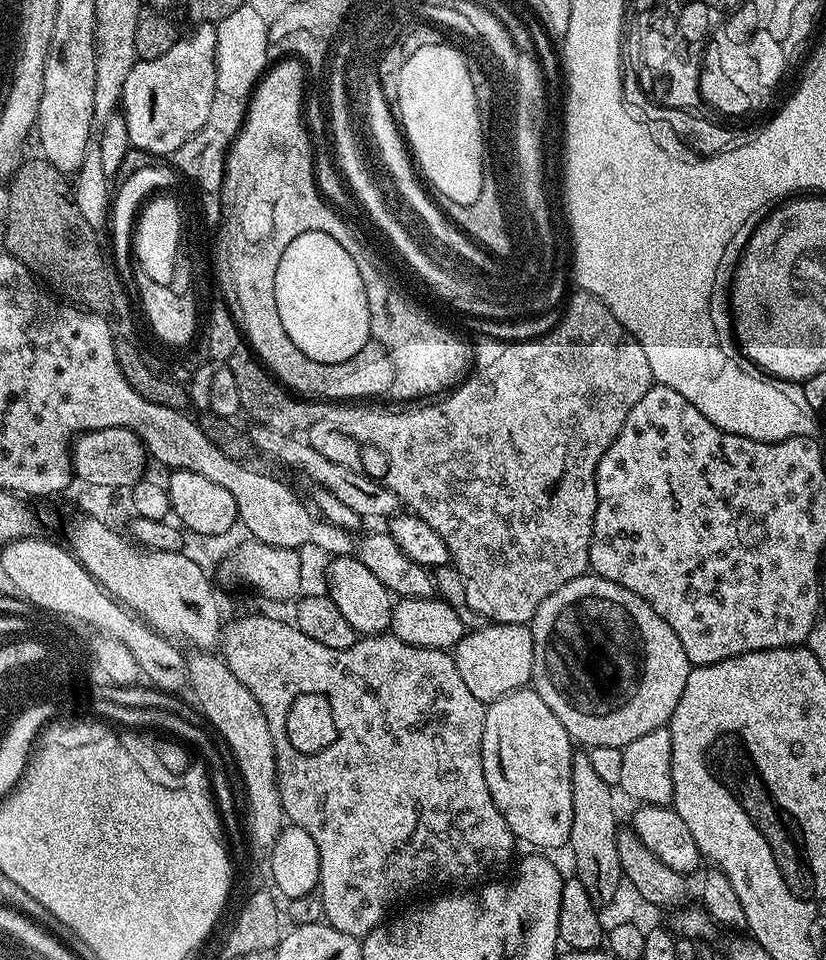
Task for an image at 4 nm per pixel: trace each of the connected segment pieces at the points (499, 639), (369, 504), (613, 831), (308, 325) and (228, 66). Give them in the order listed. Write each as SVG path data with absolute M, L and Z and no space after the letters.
M485 623L465 631L454 649L454 659L458 674L462 674L462 682L466 682L474 698L485 702L497 700L531 681L534 666L532 629L528 624Z
M253 423L250 429L251 445L255 448L261 448L268 456L273 456L276 460L281 460L284 464L290 464L296 471L302 472L311 483L319 488L330 490L334 498L339 498L343 504L350 506L354 514L362 518L368 516L384 516L391 518L401 511L402 505L400 499L386 486L382 486L380 481L371 480L365 472L355 472L338 462L330 462L324 454L318 454L314 446L310 446L307 439L297 438L295 435L270 430L270 426L262 426Z
M576 750L572 754L572 770L570 772L570 790L574 818L570 826L570 838L567 847L572 848L572 860L576 863L575 879L586 886L586 894L597 906L605 906L616 896L622 885L622 873L618 862L618 823L616 824L616 800L612 797L613 785L602 782L602 778L594 770L590 758L583 751Z
M302 234L294 238L290 246L286 246L286 254L282 254L282 262L278 262L278 274L274 278L274 298L278 302L278 318L282 318L286 334L290 334L290 342L294 342L294 346L298 346L306 358L337 364L354 358L366 346L370 332L366 290L362 290L362 278L358 278L354 261L329 235Z
M245 6L235 10L234 14L224 21L216 24L216 91L221 97L229 96L236 100L239 96L247 97L260 83L261 76L269 67L270 61L267 56L267 28L269 21L258 9Z

